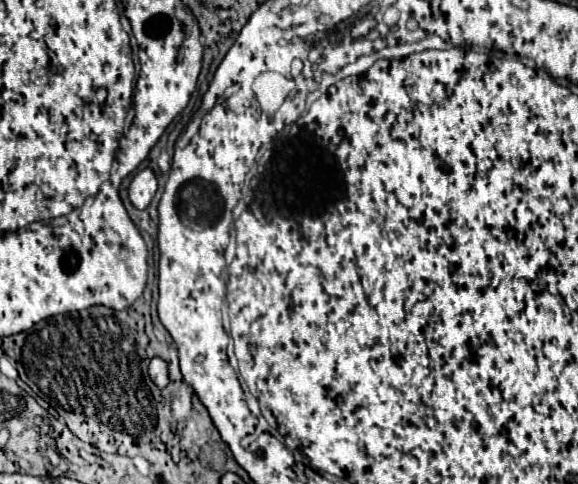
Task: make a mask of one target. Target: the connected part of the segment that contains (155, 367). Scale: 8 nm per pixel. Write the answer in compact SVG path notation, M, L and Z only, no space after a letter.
M153 358L149 364L149 376L151 380L159 386L165 388L169 384L169 376L167 376L167 362L163 358Z

